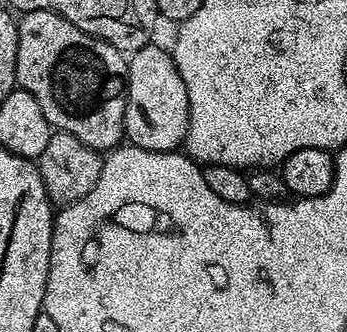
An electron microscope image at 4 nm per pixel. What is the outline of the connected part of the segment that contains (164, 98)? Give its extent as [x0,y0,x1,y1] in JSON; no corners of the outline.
[123,45,189,151]

